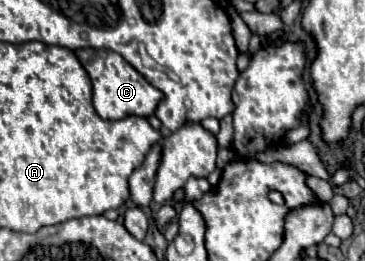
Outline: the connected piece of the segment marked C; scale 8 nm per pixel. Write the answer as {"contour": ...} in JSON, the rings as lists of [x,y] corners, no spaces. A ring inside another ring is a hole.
{"contour":[[[86,48],[76,50],[76,56],[90,76],[94,90],[94,108],[104,120],[122,120],[126,116],[148,118],[154,114],[158,102],[162,100],[162,92],[154,88],[150,82],[146,82],[146,78],[138,74],[138,70],[134,70],[120,54],[112,50]]]}

